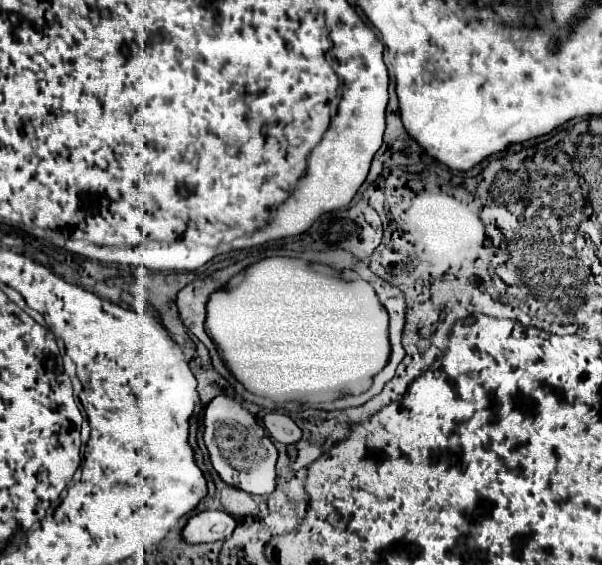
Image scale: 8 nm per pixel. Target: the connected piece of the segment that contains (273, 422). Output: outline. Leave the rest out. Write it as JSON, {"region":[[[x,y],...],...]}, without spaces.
{"region":[[[271,412],[263,418],[265,428],[269,430],[271,438],[283,444],[295,444],[301,438],[301,428],[283,412]]]}

